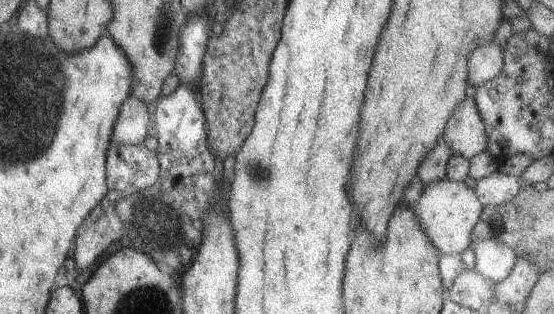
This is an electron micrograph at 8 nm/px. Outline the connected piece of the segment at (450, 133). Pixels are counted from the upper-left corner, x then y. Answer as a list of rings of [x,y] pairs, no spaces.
[[[463,100],[458,105],[458,108],[450,115],[450,119],[448,119],[444,127],[441,141],[447,145],[451,156],[461,156],[466,160],[470,160],[478,153],[486,150],[484,127],[480,121],[480,117],[476,113],[476,107],[473,101]]]

